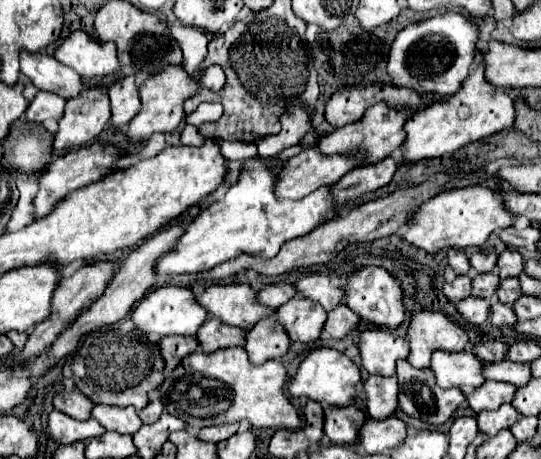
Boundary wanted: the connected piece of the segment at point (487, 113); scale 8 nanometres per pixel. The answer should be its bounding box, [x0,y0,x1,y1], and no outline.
[403,62,513,162]

